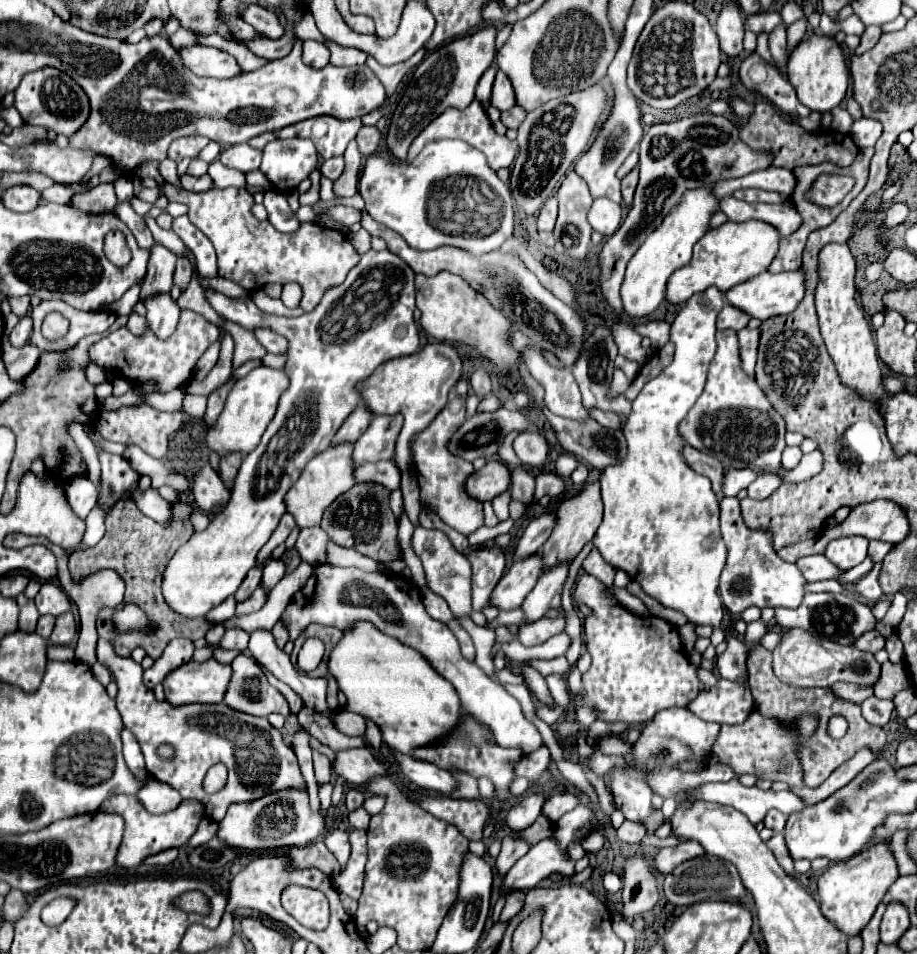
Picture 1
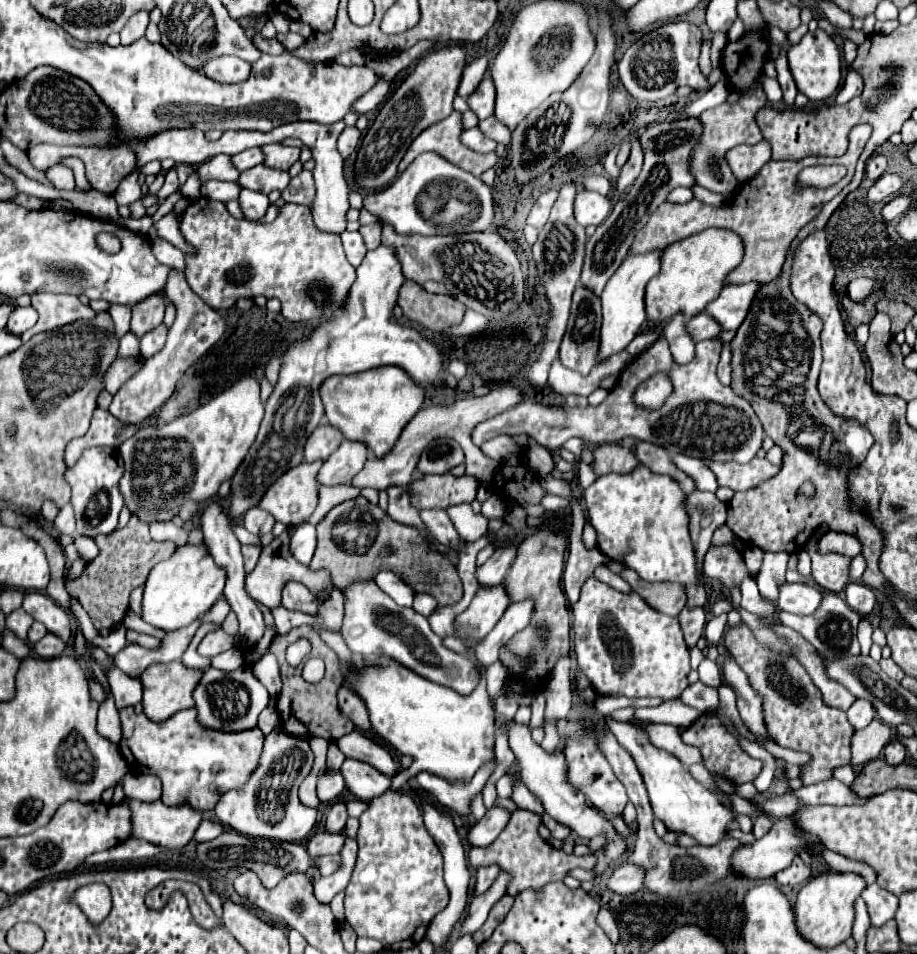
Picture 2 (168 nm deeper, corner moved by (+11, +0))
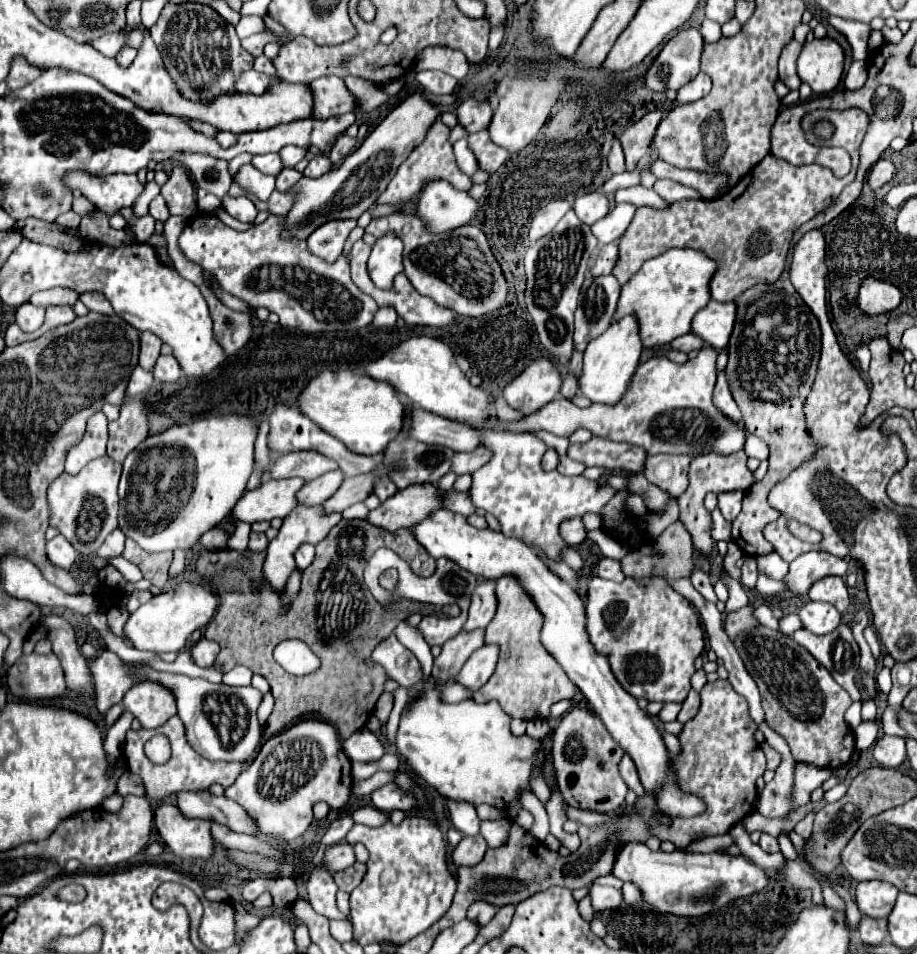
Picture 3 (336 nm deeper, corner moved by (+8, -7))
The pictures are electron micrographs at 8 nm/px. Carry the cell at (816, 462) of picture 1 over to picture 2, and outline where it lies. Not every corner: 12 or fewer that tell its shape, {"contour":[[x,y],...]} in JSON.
{"contour":[[768,460],[706,462],[718,486],[750,490],[778,472]]}

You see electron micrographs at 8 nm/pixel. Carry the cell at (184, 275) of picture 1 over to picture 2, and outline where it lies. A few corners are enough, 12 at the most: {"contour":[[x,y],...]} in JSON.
{"contour":[[172,270],[176,306],[162,354],[116,394],[110,414],[142,424],[226,332],[226,320]]}

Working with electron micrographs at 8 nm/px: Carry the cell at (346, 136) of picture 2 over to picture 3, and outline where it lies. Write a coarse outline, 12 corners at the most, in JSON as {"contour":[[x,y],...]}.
{"contour":[[349,135],[339,137],[333,145],[331,161],[341,165],[355,149],[357,139]]}

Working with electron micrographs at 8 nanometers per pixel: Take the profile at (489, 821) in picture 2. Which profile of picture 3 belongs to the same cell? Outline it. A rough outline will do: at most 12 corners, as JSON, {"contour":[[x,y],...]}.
{"contour":[[463,837],[453,851],[455,865],[477,865],[487,851],[485,837]]}

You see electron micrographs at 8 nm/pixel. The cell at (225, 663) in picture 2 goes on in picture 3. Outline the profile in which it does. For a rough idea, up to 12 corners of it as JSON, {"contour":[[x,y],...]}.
{"contour":[[235,667],[223,675],[223,683],[243,687],[251,685],[251,671]]}

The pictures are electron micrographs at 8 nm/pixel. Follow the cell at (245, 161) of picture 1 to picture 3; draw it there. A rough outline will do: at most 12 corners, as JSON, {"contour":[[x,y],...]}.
{"contour":[[277,153],[255,155],[251,165],[265,175],[277,175]]}

